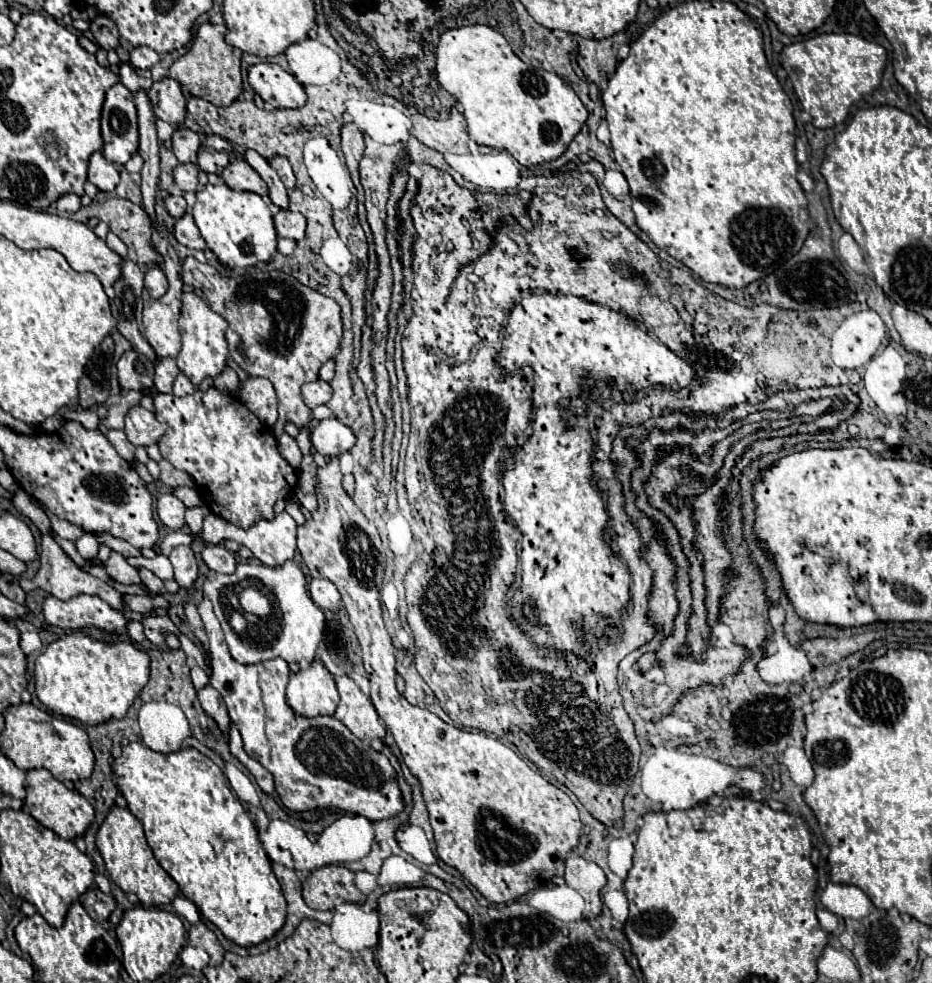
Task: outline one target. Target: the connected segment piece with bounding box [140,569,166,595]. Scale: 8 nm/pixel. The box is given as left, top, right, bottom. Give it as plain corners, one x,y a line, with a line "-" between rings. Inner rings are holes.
140,569
140,577
142,577
142,583
144,583
152,593
156,593
156,595
164,595
164,593
166,593
164,583
162,583
152,571
148,571
148,569

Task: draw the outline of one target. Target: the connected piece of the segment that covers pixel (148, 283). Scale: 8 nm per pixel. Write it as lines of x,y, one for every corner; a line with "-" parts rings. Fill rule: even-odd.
150,267
146,271
146,279
144,279
144,287
150,291
150,295
154,299
162,297
166,291
168,291
168,281
166,281
166,275
160,267

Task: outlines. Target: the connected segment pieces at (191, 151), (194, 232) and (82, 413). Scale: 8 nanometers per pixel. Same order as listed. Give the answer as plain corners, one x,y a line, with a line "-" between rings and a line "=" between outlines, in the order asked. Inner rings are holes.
178,127
172,135
172,151
180,163
196,163
196,153
200,147
200,139
194,131
186,127
=
186,213
182,219
176,221
176,227
174,227
174,237
178,239
178,243
190,247
190,249
206,249
206,241
202,239
194,219
190,213
=
81,409
78,411
69,410
61,414
61,417
65,420
78,421
89,430
98,429
100,425
99,417
91,409

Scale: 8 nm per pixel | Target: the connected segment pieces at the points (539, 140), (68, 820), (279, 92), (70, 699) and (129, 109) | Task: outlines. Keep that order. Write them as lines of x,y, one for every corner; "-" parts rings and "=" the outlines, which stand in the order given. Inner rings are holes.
488,25
442,33
435,69
440,85
464,107
470,137
478,145
508,151
524,167
558,159
588,119
586,107
568,83
542,67
528,71
508,41
=
32,769
26,773
26,779
28,779
26,809
38,823
46,825
62,839
76,839
86,833
88,825
94,821
94,807
86,801
86,797
82,797
78,791
66,789
66,785
54,779
52,773
46,769
=
258,63
250,67
248,81
252,89
274,109
298,109
306,103
304,87
280,65
=
82,631
64,635
50,643
44,653
36,659
34,679
36,679
36,695
52,713
62,715
66,719
76,719
84,725
100,725
110,719
124,719
132,701
138,697
142,687
148,683
150,675
150,659
146,653
138,651
132,643
100,643
=
116,83
106,93
102,109
102,137
104,137
102,155
112,163
124,165
138,147
134,97
122,83

